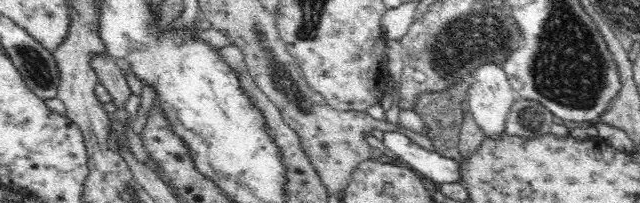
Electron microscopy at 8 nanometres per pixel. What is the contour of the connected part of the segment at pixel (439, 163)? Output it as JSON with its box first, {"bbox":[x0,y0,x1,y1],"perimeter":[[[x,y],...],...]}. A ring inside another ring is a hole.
{"bbox":[381,133,461,186],"perimeter":[[[383,133],[381,140],[401,161],[409,163],[415,171],[440,186],[461,183],[460,162],[443,158],[434,151],[426,150],[402,136],[401,133]]]}

